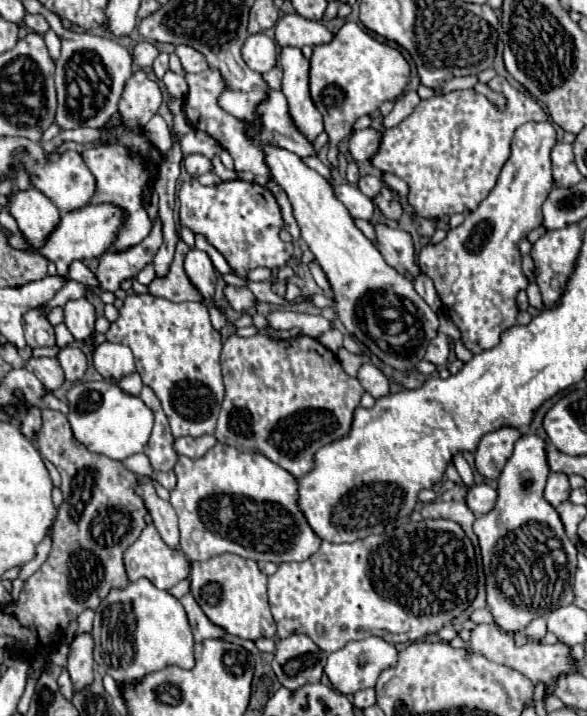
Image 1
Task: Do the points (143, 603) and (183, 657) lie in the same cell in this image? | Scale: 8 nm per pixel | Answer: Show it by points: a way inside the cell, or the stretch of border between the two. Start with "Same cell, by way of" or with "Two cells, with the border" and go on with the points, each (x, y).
Same cell, by way of (165, 626)

